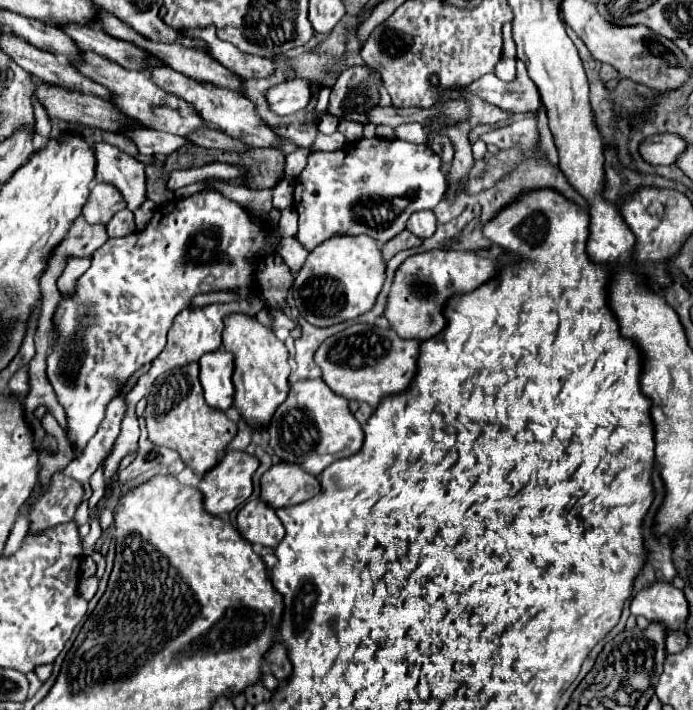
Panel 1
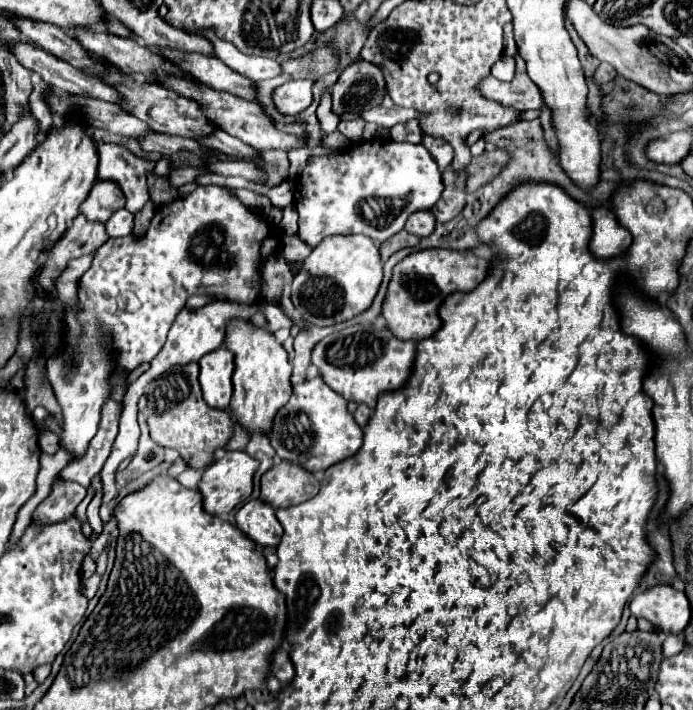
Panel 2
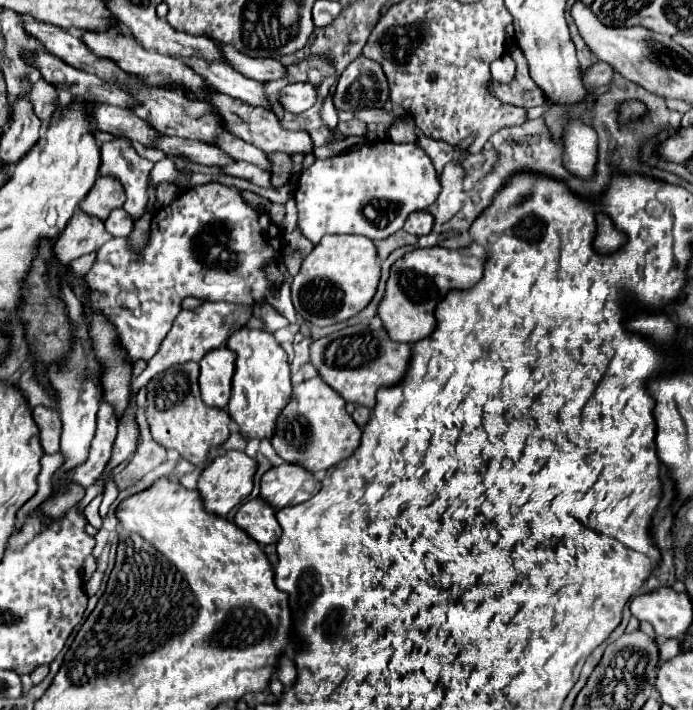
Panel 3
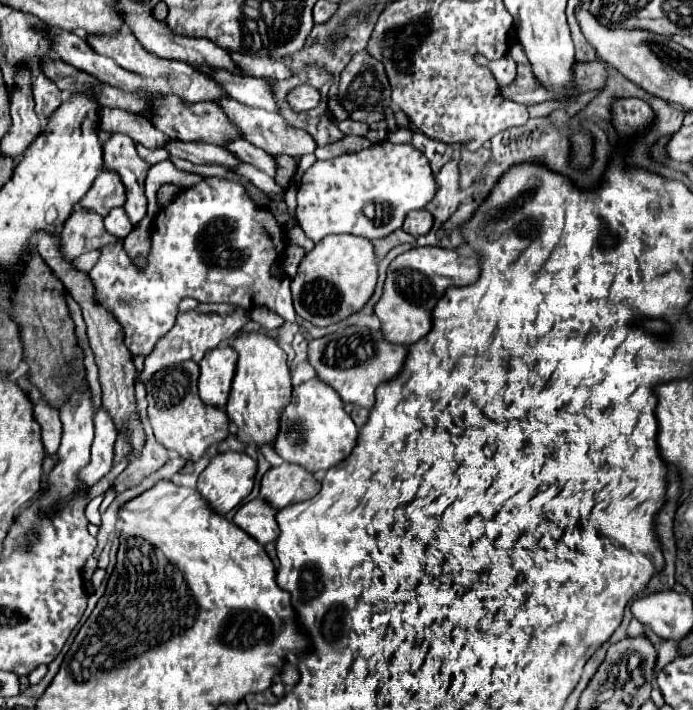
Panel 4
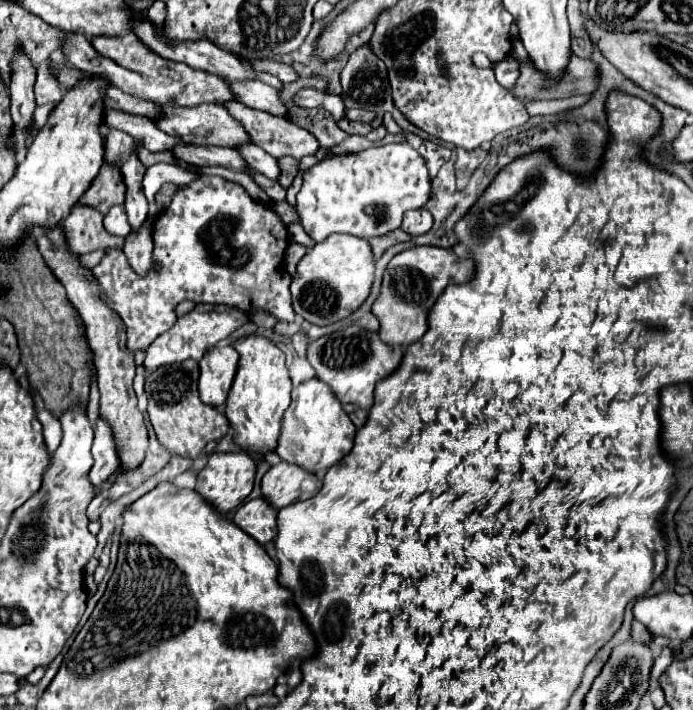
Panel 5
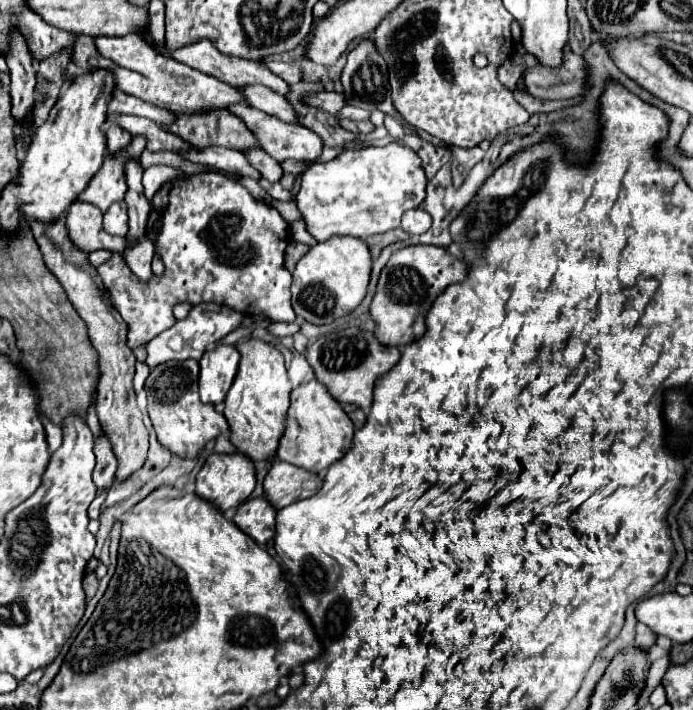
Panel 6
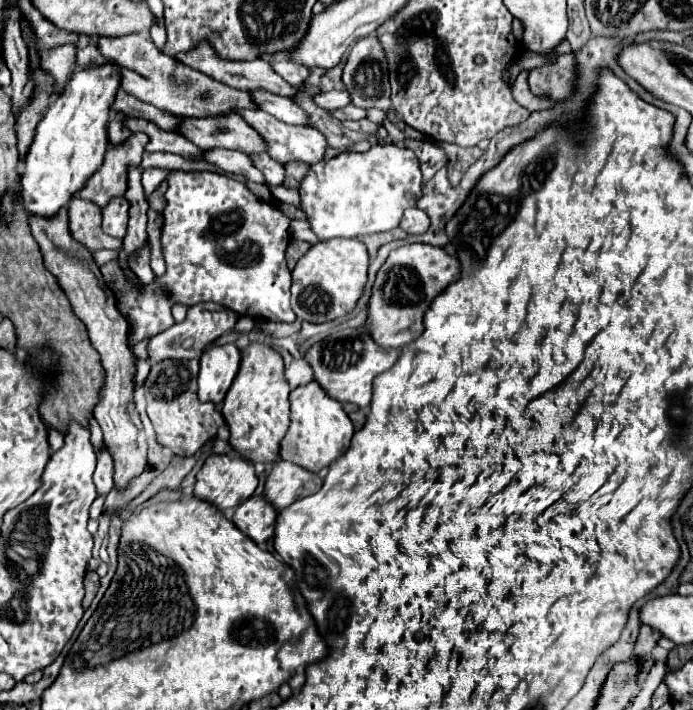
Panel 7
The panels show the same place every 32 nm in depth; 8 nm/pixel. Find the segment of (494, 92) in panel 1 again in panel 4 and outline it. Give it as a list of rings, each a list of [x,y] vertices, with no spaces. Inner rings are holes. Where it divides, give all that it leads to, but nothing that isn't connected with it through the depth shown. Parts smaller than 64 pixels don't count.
[[[514,42],[510,48],[510,56],[514,58],[514,62],[518,64],[518,76],[512,84],[508,86],[500,86],[500,94],[512,102],[524,104],[524,106],[532,106],[532,104],[540,104],[546,100],[552,100],[552,92],[548,92],[544,86],[540,86],[536,82],[536,78],[530,72],[530,64],[526,60],[524,48]]]

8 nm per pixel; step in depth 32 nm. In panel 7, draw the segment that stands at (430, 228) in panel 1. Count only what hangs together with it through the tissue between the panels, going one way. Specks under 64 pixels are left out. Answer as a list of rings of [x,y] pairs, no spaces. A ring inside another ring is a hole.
[[[408,208],[408,212],[404,212],[404,216],[402,216],[400,228],[406,234],[424,234],[430,228],[430,218],[420,208]]]

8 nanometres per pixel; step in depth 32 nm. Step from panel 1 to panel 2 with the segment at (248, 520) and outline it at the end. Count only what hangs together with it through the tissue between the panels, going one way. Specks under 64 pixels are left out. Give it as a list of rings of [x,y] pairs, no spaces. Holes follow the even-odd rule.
[[[250,500],[238,510],[236,526],[260,546],[278,546],[284,534],[274,508],[258,500]]]

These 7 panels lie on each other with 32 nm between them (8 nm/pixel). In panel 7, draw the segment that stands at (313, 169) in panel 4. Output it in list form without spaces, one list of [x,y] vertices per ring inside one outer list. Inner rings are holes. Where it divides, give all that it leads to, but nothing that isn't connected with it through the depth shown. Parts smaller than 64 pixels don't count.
[[[398,144],[372,146],[366,152],[346,150],[334,160],[312,164],[300,186],[300,210],[306,214],[312,232],[318,240],[330,240],[336,236],[342,238],[360,238],[376,232],[388,232],[400,224],[400,218],[406,208],[416,206],[422,196],[422,172],[416,154]]]

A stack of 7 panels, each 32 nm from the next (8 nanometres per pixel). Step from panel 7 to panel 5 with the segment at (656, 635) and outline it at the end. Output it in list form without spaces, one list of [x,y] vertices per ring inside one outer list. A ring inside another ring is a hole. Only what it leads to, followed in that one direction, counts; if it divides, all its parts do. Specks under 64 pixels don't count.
[[[634,620],[632,622],[632,628],[630,628],[630,634],[632,634],[632,638],[636,638],[636,640],[640,640],[640,642],[650,642],[652,640],[652,636],[650,636],[650,632],[644,628],[644,624],[640,624],[638,620]]]

